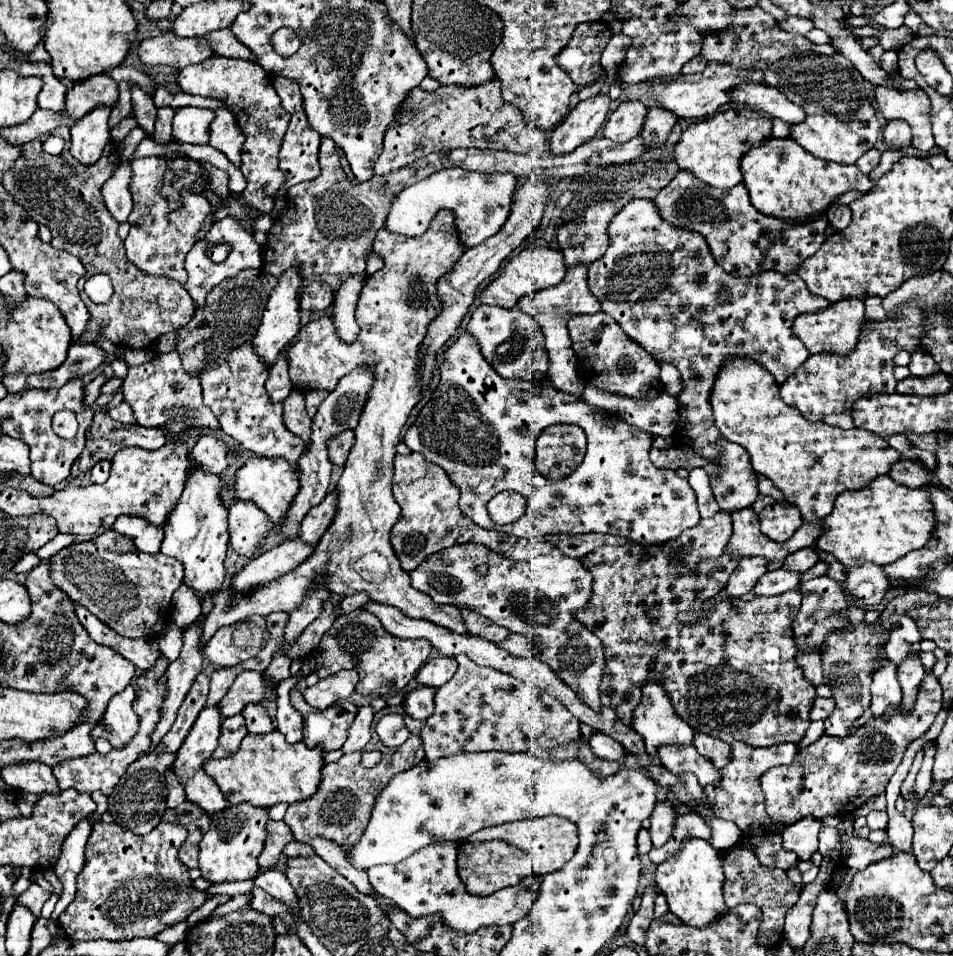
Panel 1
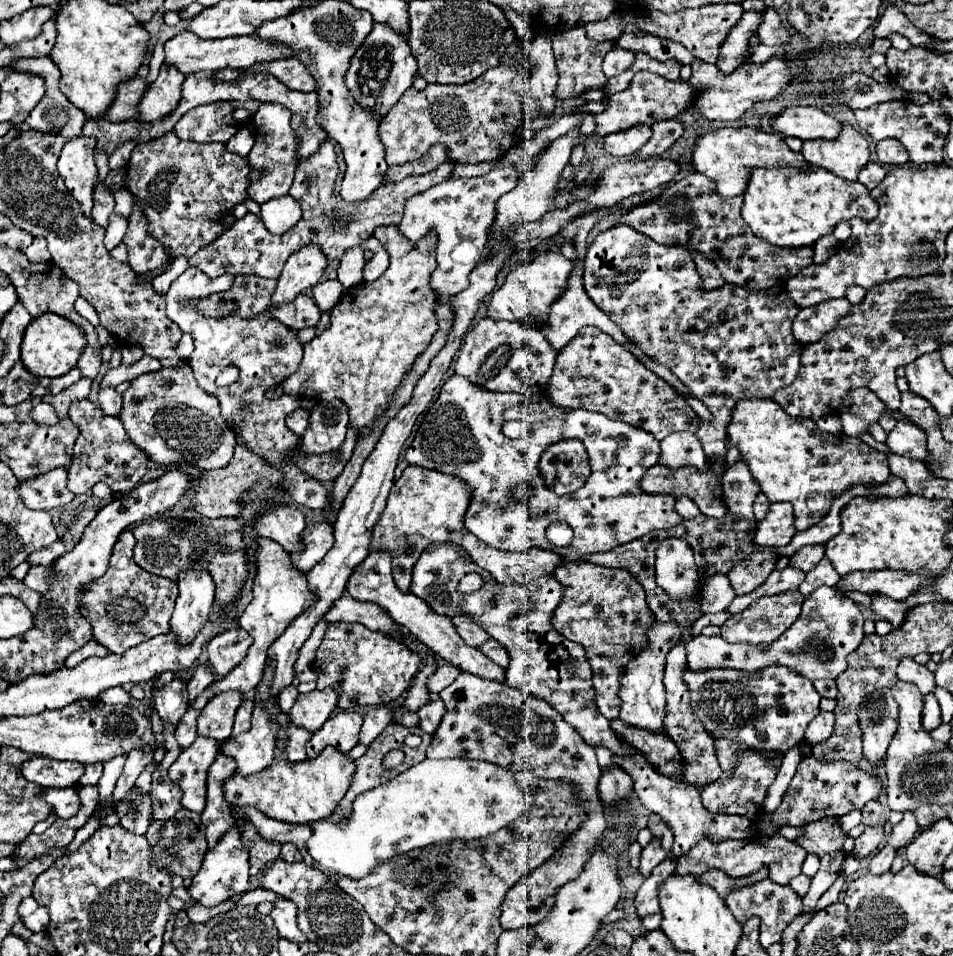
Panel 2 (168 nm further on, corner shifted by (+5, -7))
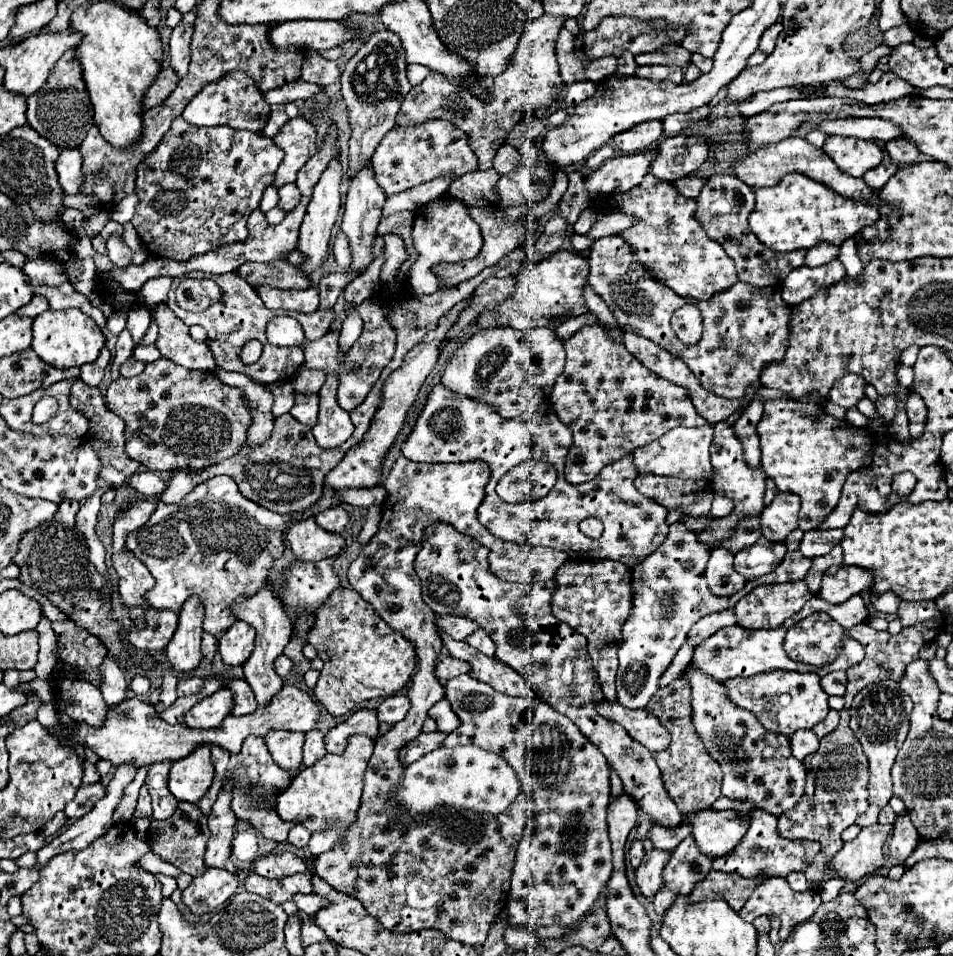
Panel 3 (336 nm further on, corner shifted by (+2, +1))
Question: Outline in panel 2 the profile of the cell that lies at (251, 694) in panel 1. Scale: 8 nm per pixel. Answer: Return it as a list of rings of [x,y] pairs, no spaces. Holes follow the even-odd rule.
[[[241,692],[217,694],[199,714],[199,720],[197,720],[199,736],[209,736],[219,742],[227,740],[231,736],[233,716],[241,702],[243,702]]]

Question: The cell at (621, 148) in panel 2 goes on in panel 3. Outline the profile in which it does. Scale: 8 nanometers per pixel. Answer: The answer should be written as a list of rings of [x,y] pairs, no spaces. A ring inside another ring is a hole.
[[[646,120],[630,128],[630,132],[622,132],[622,136],[614,136],[614,146],[624,154],[636,154],[650,148],[654,142],[662,138],[662,122]]]

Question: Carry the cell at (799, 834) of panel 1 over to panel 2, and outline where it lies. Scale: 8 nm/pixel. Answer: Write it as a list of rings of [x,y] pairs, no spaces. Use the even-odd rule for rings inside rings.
[[[781,834],[775,836],[753,836],[751,840],[723,840],[723,844],[711,844],[711,840],[701,840],[699,844],[695,844],[695,848],[691,848],[691,852],[687,852],[687,856],[679,856],[677,858],[677,868],[675,874],[703,874],[709,868],[719,868],[725,870],[727,876],[739,878],[739,876],[747,876],[755,870],[759,870],[761,866],[769,866],[769,874],[771,880],[777,884],[789,884],[789,880],[797,874],[801,874],[801,864],[805,860],[807,852],[799,846],[793,844],[793,840],[787,840]]]

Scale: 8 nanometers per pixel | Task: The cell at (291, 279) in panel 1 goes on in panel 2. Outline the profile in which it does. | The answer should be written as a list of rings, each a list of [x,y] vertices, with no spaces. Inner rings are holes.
[[[313,244],[291,254],[277,280],[277,288],[271,294],[271,308],[291,302],[297,294],[313,288],[321,280],[325,268],[327,260],[323,252]]]

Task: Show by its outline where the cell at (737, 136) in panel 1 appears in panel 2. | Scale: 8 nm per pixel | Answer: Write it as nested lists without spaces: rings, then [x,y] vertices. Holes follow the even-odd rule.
[[[741,126],[741,128],[719,128],[695,138],[691,164],[699,174],[705,174],[709,176],[709,180],[715,182],[715,190],[719,190],[719,196],[733,198],[745,192],[749,170],[753,166],[761,168],[777,168],[789,164],[801,166],[803,156],[801,152],[791,152],[789,146],[783,142],[781,134],[767,134],[751,126]]]

